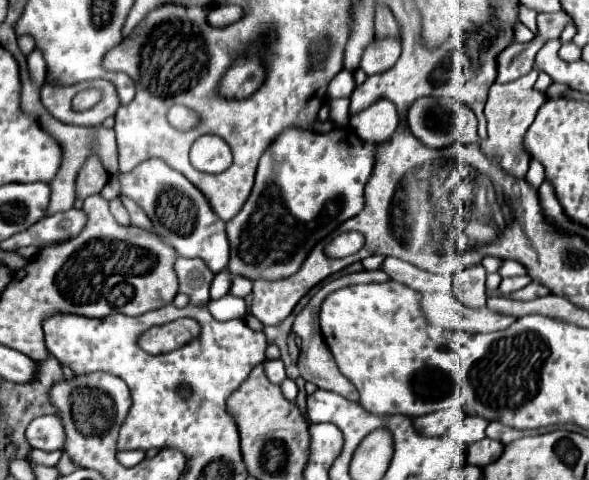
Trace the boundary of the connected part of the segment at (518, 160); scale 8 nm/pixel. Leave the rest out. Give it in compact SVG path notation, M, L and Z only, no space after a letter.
M533 69L529 75L511 81L511 83L493 83L489 89L489 99L487 99L487 121L489 121L489 137L481 141L483 153L497 163L499 169L509 173L511 177L515 175L517 179L523 179L527 169L529 169L529 157L525 155L521 141L527 131L527 127L533 123L539 107L543 105L543 93L535 91L533 85L537 81L537 69Z

